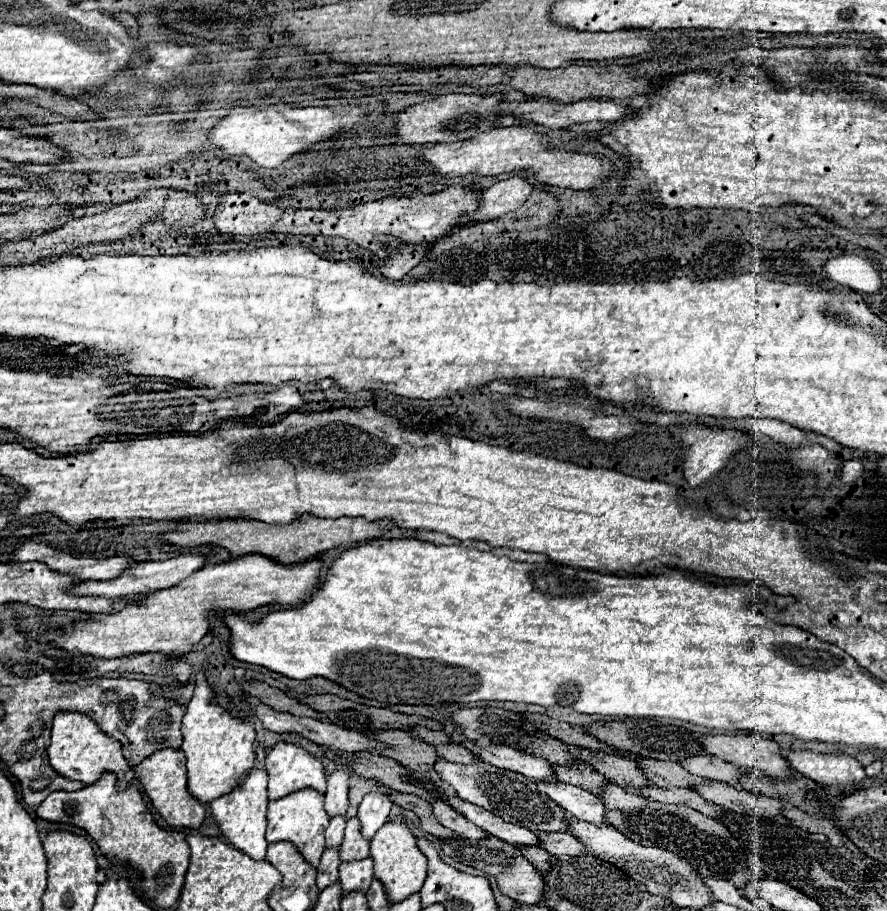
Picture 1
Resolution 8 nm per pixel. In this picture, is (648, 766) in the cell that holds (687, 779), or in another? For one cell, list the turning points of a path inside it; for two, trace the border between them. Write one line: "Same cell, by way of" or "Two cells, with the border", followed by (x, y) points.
Same cell, by way of (667, 773)

